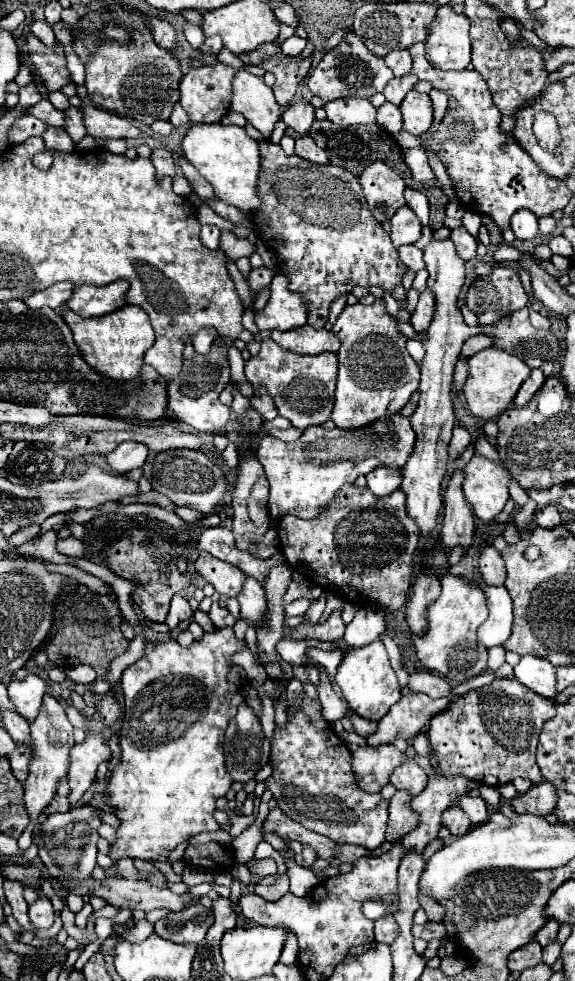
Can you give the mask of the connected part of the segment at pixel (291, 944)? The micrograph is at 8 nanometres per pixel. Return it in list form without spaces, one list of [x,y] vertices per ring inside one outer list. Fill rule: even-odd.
[[[278,926],[278,928],[282,928],[282,930],[288,932],[286,942],[284,942],[284,950],[282,950],[282,956],[280,956],[280,962],[282,964],[296,964],[298,962],[298,942],[296,942],[296,936],[286,926]]]

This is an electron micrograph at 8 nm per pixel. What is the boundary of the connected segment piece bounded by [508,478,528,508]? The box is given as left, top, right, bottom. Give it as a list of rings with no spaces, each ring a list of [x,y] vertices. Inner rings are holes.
[[[510,478],[510,486],[508,486],[508,488],[510,488],[510,496],[514,498],[514,502],[516,502],[516,504],[522,508],[522,506],[526,504],[526,500],[528,500],[526,492],[524,492],[524,490],[522,490],[522,488],[516,484],[516,480],[514,480],[514,478]]]

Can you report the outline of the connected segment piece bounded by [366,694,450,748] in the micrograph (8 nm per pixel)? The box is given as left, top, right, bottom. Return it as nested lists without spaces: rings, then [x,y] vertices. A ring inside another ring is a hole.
[[[406,694],[402,696],[388,714],[378,722],[374,734],[366,736],[366,744],[370,748],[378,748],[384,744],[392,744],[402,738],[410,742],[416,734],[420,734],[436,712],[442,712],[450,700],[446,698],[430,698],[424,694]]]

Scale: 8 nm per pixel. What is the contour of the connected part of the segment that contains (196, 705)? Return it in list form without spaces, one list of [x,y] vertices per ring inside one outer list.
[[[222,628],[206,634],[200,642],[184,648],[176,640],[156,644],[156,648],[128,666],[122,674],[124,690],[124,720],[120,728],[120,762],[110,772],[106,796],[108,804],[116,810],[120,826],[116,830],[116,842],[110,844],[108,856],[116,862],[120,858],[140,858],[168,862],[168,854],[188,838],[200,832],[218,830],[214,820],[216,800],[226,796],[232,786],[222,752],[224,728],[236,714],[242,696],[226,676],[230,672],[230,658],[240,650],[244,642],[238,642],[232,628]]]

